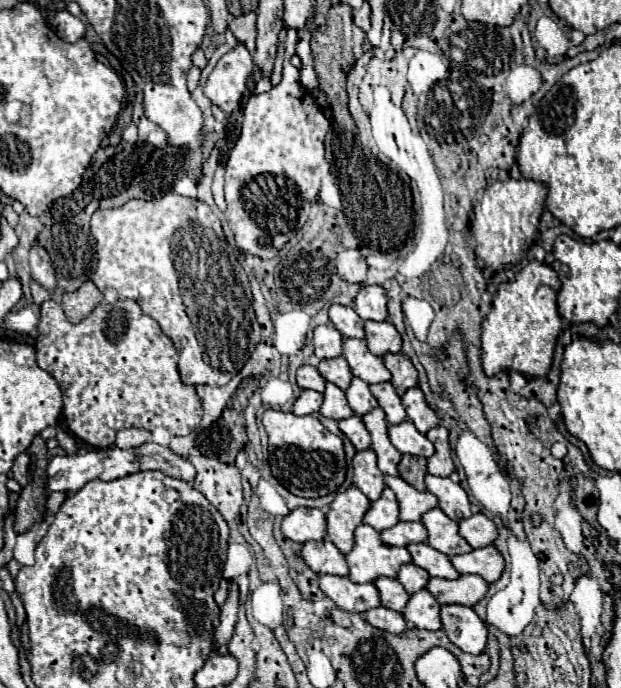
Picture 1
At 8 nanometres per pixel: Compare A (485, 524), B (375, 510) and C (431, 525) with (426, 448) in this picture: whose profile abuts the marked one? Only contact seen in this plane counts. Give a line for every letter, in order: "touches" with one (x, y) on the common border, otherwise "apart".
A: apart
B: apart
C: apart

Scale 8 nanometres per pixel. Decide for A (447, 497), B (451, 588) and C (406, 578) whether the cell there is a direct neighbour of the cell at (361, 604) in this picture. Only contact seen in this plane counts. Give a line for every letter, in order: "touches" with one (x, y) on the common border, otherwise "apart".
A: apart
B: apart
C: apart

